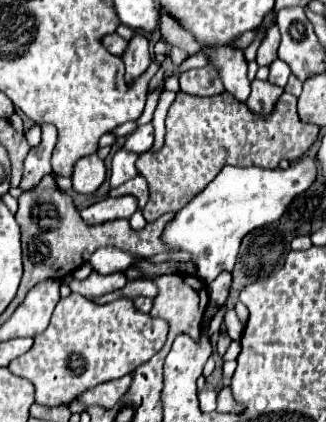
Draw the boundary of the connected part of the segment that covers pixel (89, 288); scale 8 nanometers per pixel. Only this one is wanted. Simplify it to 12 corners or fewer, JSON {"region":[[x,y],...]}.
{"region":[[92,271],[69,287],[86,297],[102,297],[126,285],[122,271]]}

